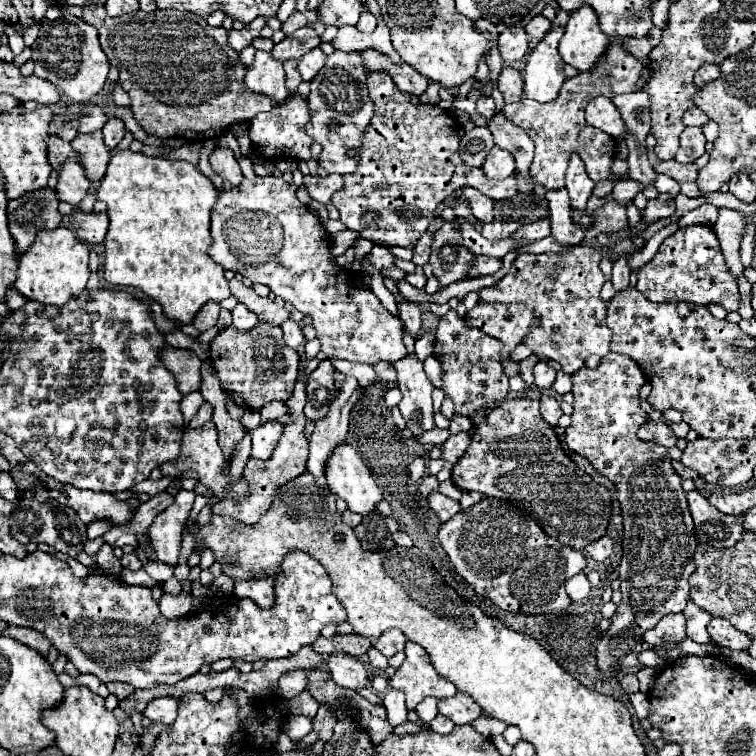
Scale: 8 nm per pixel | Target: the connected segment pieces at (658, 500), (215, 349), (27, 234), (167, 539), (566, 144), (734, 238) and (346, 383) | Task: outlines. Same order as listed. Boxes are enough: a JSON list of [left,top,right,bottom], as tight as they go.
[[564,352,696,678],[210,324,300,410],[8,188,62,254],[148,490,194,566],[502,40,644,190],[714,208,746,278],[306,374,360,488]]

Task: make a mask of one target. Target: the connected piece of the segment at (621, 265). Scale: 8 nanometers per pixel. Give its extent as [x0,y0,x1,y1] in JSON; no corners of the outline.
[612,254,632,292]

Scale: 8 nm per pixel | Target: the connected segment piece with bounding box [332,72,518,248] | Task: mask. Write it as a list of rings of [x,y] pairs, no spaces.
[[[370,72],[368,74],[368,88],[370,96],[376,104],[376,112],[364,132],[362,148],[360,148],[360,168],[352,176],[344,176],[344,188],[334,192],[332,204],[340,210],[340,220],[356,230],[360,238],[368,238],[374,244],[386,244],[386,246],[402,246],[410,248],[416,244],[416,240],[422,236],[422,232],[428,228],[428,224],[434,218],[436,206],[456,190],[464,186],[478,188],[484,196],[492,200],[512,198],[518,194],[518,172],[504,180],[492,180],[484,174],[482,168],[468,166],[464,160],[460,160],[458,154],[458,124],[452,114],[442,110],[440,106],[432,104],[410,104],[410,96],[396,90],[396,84],[392,76],[386,72]]]

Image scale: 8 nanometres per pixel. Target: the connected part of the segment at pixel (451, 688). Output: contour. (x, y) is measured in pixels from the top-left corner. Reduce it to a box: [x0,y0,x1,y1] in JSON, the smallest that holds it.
[390,642,458,710]

